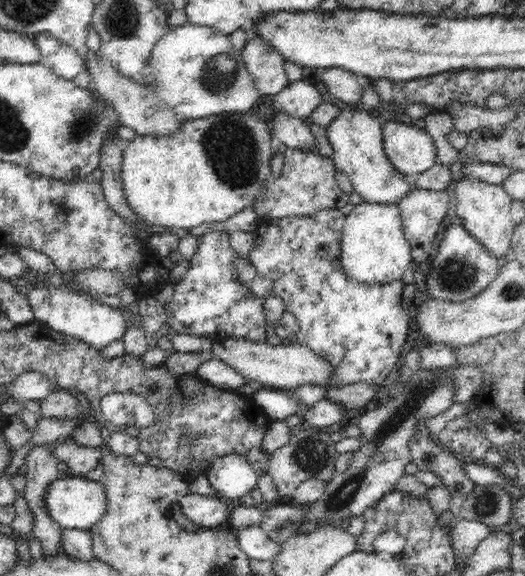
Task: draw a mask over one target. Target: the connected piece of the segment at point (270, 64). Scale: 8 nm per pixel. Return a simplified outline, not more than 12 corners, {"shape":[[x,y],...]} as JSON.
{"shape":[[251,34],[240,55],[262,99],[290,83],[285,57]]}

